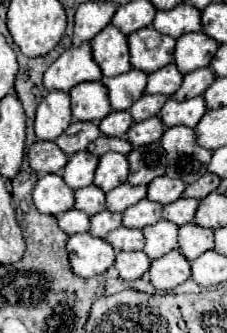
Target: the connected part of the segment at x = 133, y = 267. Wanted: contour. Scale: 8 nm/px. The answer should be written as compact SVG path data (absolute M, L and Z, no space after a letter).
M119 252L115 258L115 266L123 280L135 280L149 270L151 260L145 252Z

